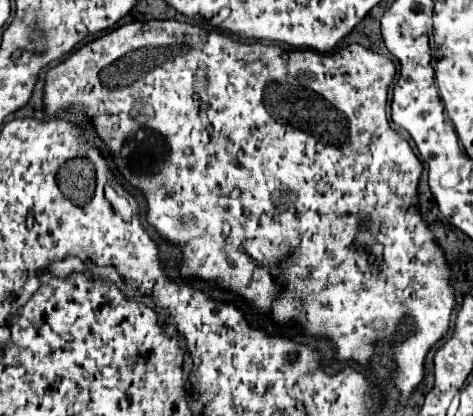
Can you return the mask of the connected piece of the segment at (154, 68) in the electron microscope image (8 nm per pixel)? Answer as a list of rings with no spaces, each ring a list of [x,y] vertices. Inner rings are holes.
[[[176,19],[149,20],[145,23],[125,23],[111,33],[97,37],[85,45],[81,45],[73,55],[69,55],[59,65],[51,67],[45,77],[45,109],[49,115],[55,115],[59,109],[75,109],[91,117],[97,135],[109,145],[113,153],[113,161],[117,171],[137,189],[143,191],[147,199],[147,221],[159,231],[161,237],[177,243],[183,251],[181,273],[185,277],[201,277],[209,283],[217,281],[221,287],[231,289],[243,295],[259,313],[269,313],[279,325],[301,325],[309,335],[323,335],[331,339],[339,349],[339,359],[367,363],[373,347],[379,339],[391,337],[395,333],[397,323],[403,315],[411,315],[415,319],[415,331],[405,341],[395,345],[395,363],[397,373],[393,377],[397,389],[401,391],[401,399],[407,399],[413,389],[423,379],[423,361],[427,351],[447,333],[451,309],[455,305],[453,289],[449,287],[449,265],[443,255],[369,255],[361,247],[357,247],[357,237],[361,237],[361,225],[367,225],[369,231],[375,231],[377,243],[383,245],[383,253],[443,253],[441,247],[433,241],[433,233],[427,229],[425,221],[419,215],[417,201],[417,183],[423,171],[421,161],[409,147],[407,139],[395,131],[387,121],[387,89],[395,79],[397,67],[395,63],[377,51],[371,51],[359,43],[351,43],[339,47],[329,53],[315,53],[311,49],[283,49],[275,43],[265,45],[261,41],[239,41],[227,33],[211,33],[199,29],[195,25]],[[203,77],[205,91],[209,95],[207,121],[201,119],[199,93],[195,89],[197,79]],[[371,273],[377,275],[371,279]]]

